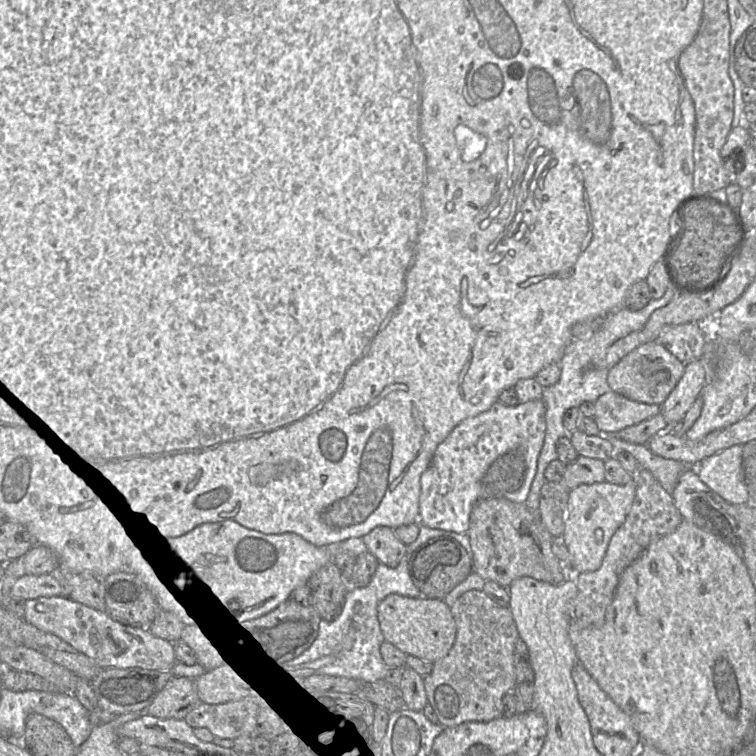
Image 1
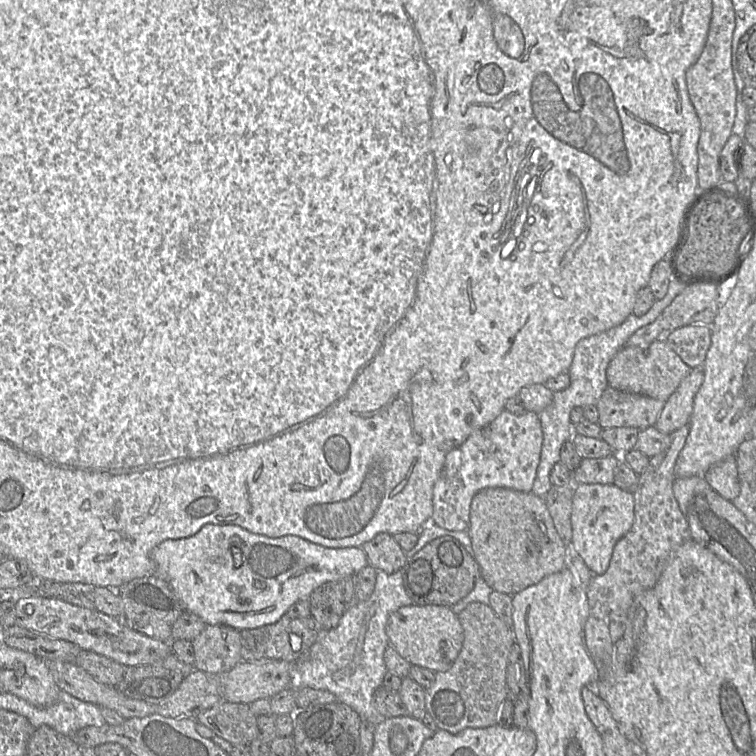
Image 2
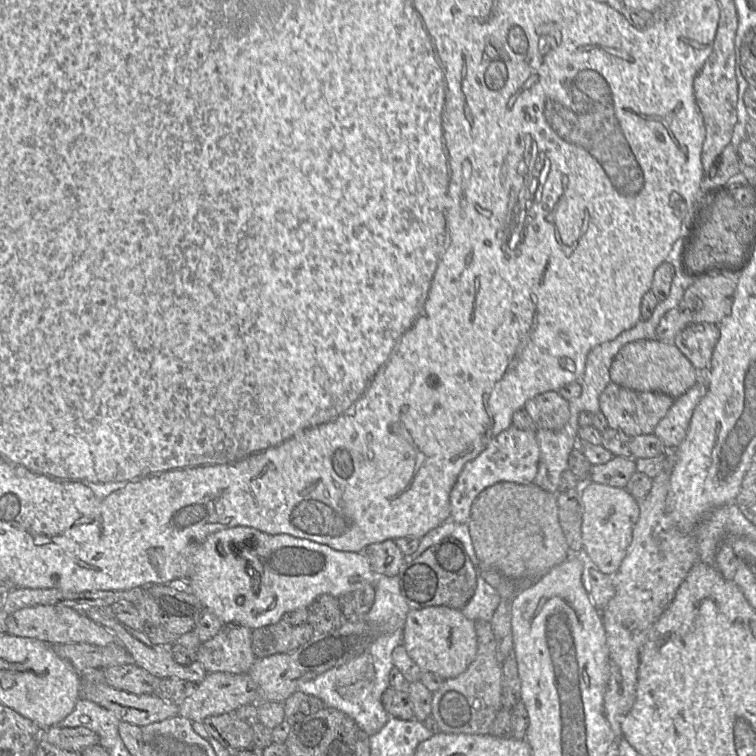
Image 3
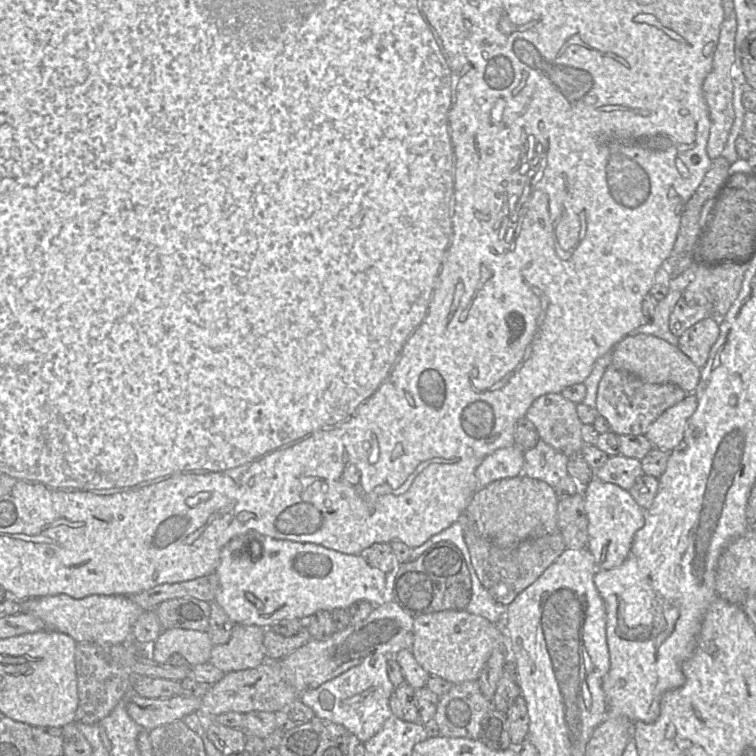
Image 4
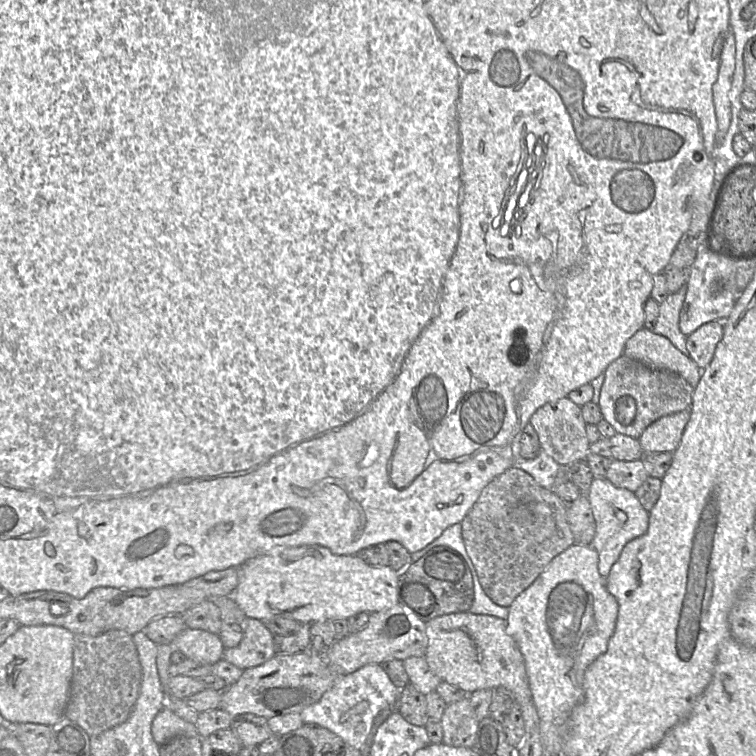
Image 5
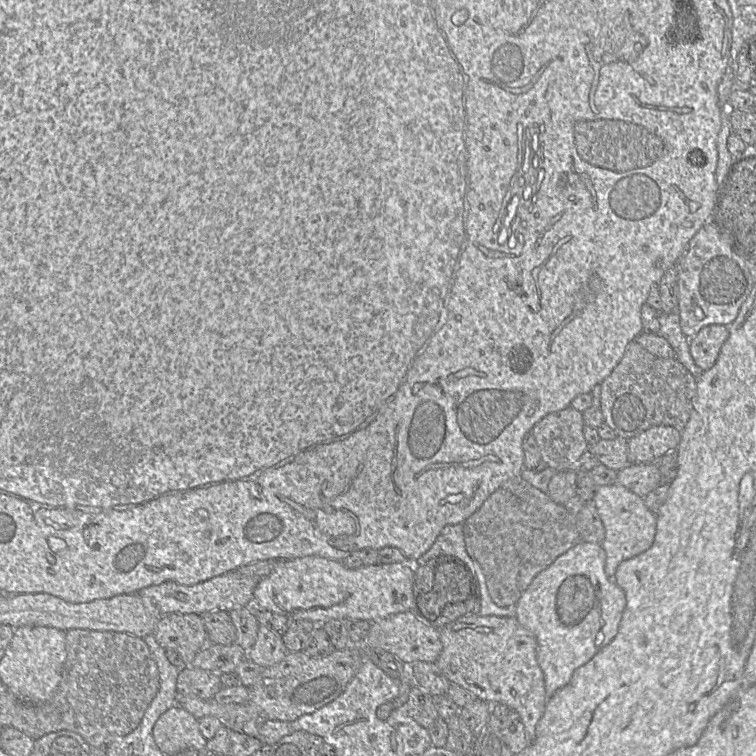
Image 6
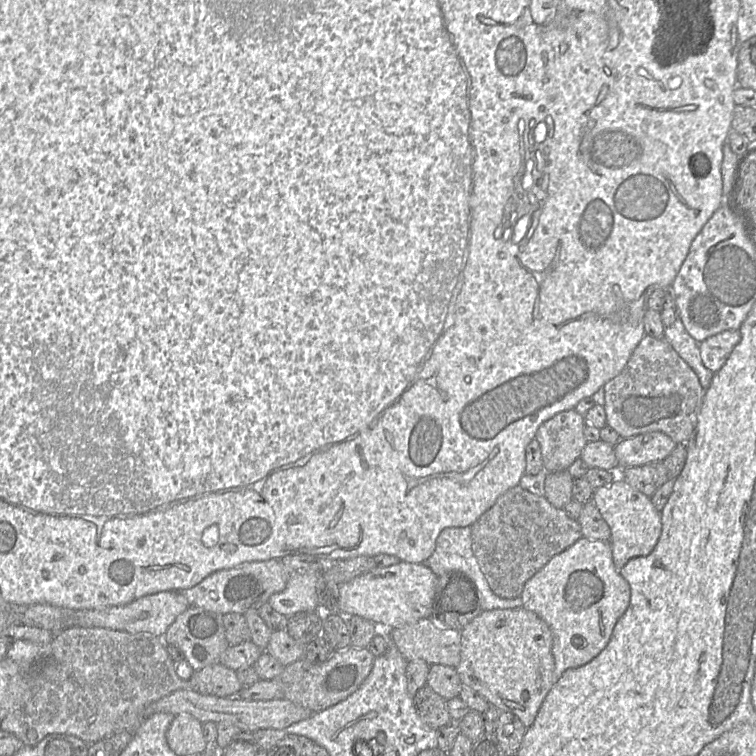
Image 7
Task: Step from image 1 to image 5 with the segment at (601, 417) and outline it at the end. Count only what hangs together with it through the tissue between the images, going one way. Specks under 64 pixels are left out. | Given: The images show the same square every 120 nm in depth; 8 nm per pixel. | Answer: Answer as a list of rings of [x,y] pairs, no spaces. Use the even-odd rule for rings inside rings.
[[[623,354],[606,368],[604,375],[599,407],[603,419],[619,434],[638,439],[659,418],[691,409],[695,388],[676,373],[655,369]]]

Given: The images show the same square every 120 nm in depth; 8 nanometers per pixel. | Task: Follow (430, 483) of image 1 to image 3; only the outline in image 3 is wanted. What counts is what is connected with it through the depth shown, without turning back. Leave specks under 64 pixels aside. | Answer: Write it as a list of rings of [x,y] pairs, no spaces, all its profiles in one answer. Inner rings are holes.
[[[511,425],[500,432],[476,458],[467,462],[461,470],[449,496],[450,519],[459,524],[467,523],[471,505],[476,496],[495,483],[501,481],[519,484],[533,483],[538,470],[539,454],[535,430],[521,430]]]

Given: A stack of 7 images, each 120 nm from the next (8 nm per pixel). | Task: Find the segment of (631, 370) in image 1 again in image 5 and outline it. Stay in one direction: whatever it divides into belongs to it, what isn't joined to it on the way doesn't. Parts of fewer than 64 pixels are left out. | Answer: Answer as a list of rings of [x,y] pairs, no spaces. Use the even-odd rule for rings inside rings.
[[[644,327],[626,342],[623,354],[655,369],[676,373],[693,388],[699,383],[702,369],[690,356],[683,354],[666,337]]]

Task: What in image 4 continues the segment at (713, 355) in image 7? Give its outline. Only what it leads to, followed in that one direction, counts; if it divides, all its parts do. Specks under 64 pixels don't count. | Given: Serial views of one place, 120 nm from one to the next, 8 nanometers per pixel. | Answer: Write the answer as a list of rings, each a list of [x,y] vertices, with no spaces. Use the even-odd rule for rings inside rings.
[[[702,319],[678,337],[677,347],[699,368],[706,364],[710,350],[720,335],[719,319]]]

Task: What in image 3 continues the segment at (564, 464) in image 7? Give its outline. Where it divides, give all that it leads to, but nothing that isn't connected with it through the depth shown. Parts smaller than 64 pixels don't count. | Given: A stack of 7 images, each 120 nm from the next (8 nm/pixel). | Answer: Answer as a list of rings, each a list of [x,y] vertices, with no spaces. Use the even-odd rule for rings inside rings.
[[[546,391],[526,401],[524,408],[536,429],[559,430],[570,418],[569,402],[557,391]]]

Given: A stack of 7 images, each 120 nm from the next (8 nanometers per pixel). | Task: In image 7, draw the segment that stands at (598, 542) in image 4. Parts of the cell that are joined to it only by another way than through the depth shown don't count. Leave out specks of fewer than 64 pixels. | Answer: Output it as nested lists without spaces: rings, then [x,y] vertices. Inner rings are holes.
[[[616,473],[612,483],[594,489],[592,502],[610,528],[609,543],[617,569],[622,568],[630,559],[651,553],[661,534],[662,524],[661,514],[650,497],[633,488],[619,474],[617,477]]]

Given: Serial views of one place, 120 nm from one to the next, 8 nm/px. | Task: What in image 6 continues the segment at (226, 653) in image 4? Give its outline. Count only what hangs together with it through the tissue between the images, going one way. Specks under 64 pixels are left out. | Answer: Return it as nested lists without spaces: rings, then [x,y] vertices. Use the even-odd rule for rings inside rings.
[[[259,625],[256,642],[246,651],[246,659],[266,668],[279,663],[287,654],[282,635]]]

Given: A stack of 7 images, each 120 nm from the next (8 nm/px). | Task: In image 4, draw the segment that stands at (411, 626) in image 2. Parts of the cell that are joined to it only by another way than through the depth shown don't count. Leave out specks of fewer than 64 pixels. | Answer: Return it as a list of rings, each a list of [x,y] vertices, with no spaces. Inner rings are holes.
[[[444,610],[420,615],[413,621],[413,644],[411,651],[418,664],[430,675],[440,677],[452,684],[478,680],[492,650],[505,644],[505,632],[499,623],[491,623],[486,618],[466,610]]]

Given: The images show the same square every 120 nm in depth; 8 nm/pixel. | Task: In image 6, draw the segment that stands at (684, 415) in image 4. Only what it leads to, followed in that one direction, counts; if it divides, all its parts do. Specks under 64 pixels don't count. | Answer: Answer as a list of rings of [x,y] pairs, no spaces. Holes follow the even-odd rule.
[[[667,425],[652,426],[627,441],[631,463],[657,463],[669,452],[676,452],[682,431]]]

